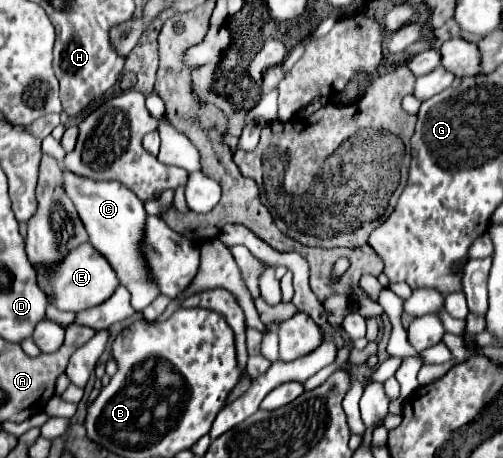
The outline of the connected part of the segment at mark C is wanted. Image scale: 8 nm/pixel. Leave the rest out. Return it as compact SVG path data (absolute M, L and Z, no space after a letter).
M62 168L62 188L64 188L64 194L76 206L76 212L90 236L90 244L108 258L120 282L132 294L132 308L136 312L142 312L160 294L156 286L150 284L152 280L148 278L148 268L144 266L144 258L140 252L142 228L146 220L144 204L132 190L128 190L116 180L90 180L90 178L72 174L66 168Z

